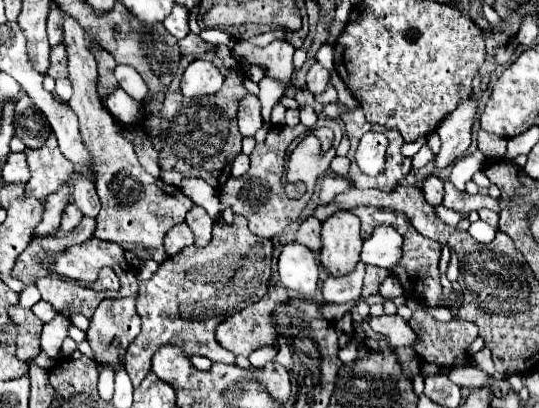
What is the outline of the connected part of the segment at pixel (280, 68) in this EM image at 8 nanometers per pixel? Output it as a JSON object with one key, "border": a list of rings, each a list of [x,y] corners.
{"border":[[[239,40],[231,52],[237,58],[245,58],[247,62],[257,62],[259,66],[263,66],[265,74],[273,80],[279,80],[285,88],[291,84],[291,78],[297,72],[293,66],[295,48],[285,40],[275,40],[265,48],[257,48],[245,40]]]}

